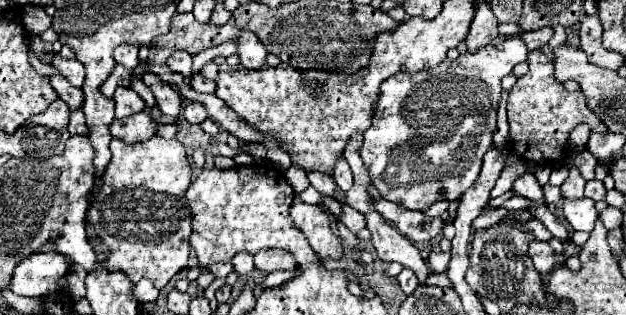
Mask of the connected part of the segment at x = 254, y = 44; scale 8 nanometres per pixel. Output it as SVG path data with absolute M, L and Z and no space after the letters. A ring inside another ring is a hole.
M241 32L241 36L237 38L237 48L239 48L239 58L241 64L245 68L261 68L265 64L267 58L267 50L265 46L259 42L259 38L251 32Z

